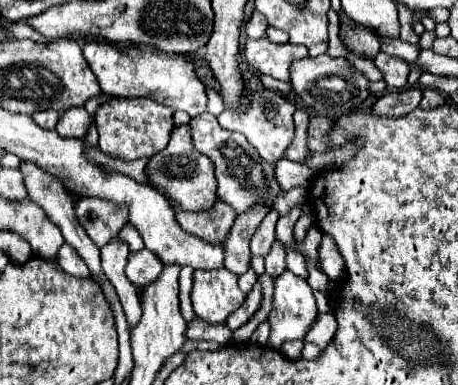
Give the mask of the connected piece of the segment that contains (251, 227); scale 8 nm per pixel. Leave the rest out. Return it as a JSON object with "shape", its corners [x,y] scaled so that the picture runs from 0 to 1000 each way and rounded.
{"shape":[[[555,530],[555,540],[515,556],[511,582],[502,592],[498,618],[489,623],[485,644],[489,644],[489,691],[507,706],[515,706],[520,717],[528,706],[541,701],[541,681],[546,681],[546,618],[555,608],[555,597],[563,592],[563,582],[576,571],[576,561],[585,556],[585,535],[581,530]]]}

